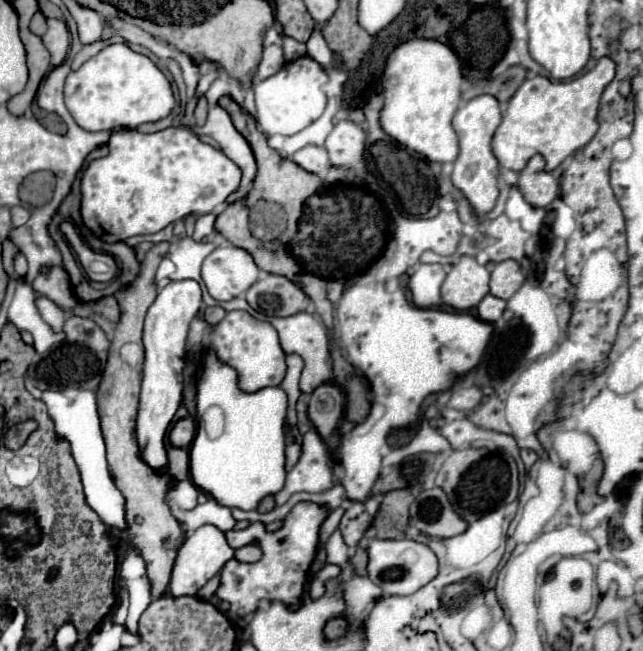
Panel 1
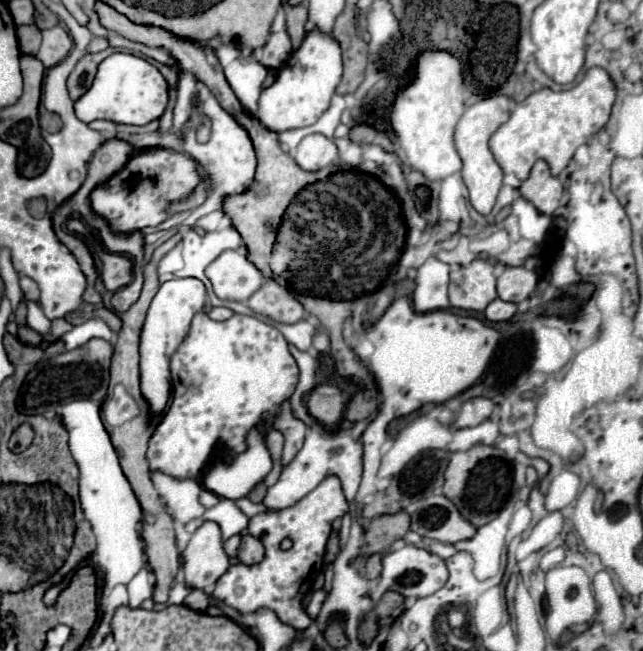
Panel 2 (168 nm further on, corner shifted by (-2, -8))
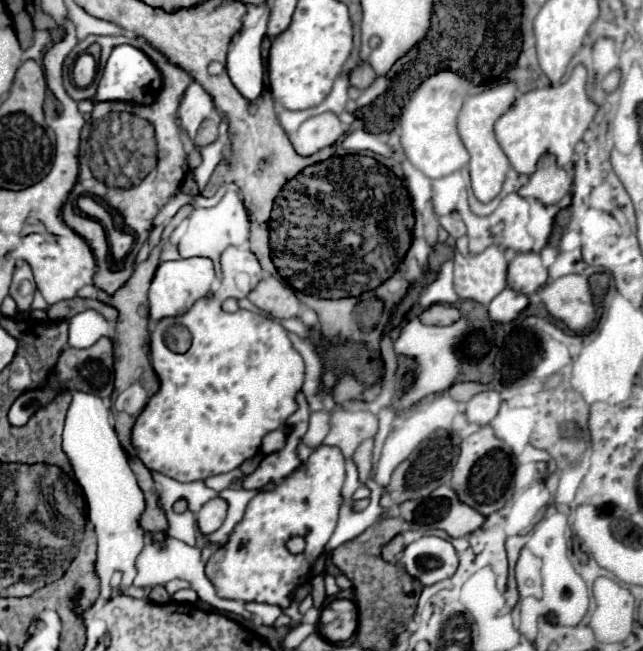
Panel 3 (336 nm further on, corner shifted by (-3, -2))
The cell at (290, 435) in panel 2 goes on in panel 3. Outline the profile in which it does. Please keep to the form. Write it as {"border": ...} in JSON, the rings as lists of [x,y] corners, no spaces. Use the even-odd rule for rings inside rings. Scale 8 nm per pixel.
{"border":[[[302,394],[296,396],[296,402],[298,410],[286,420],[290,432],[283,449],[266,456],[256,472],[244,478],[246,482],[272,480],[276,482],[276,488],[272,492],[258,492],[252,498],[242,522],[230,534],[226,546],[216,550],[206,564],[206,574],[220,598],[266,602],[276,604],[282,610],[288,608],[292,602],[292,592],[322,556],[324,546],[336,528],[340,502],[344,500],[344,456],[334,446],[318,446],[308,458],[308,464],[300,466],[297,456],[297,446],[301,440],[300,426],[308,426],[310,410]],[[290,536],[302,536],[306,540],[306,550],[302,554],[290,554],[286,550],[286,540]]]}

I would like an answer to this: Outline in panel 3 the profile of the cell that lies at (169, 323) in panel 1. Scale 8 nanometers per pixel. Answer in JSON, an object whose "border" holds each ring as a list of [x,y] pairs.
{"border":[[[186,258],[186,260],[162,262],[154,274],[154,280],[152,280],[150,292],[148,292],[150,320],[186,314],[196,300],[200,300],[208,294],[212,280],[214,280],[214,266],[208,258]]]}

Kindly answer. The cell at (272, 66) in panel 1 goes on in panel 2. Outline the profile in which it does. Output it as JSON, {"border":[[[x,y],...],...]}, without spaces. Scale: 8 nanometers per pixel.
{"border":[[[285,30],[275,32],[269,36],[267,44],[263,48],[259,48],[255,54],[259,56],[259,62],[267,68],[281,68],[287,62],[287,56],[291,56],[293,46],[291,46],[291,38]]]}

